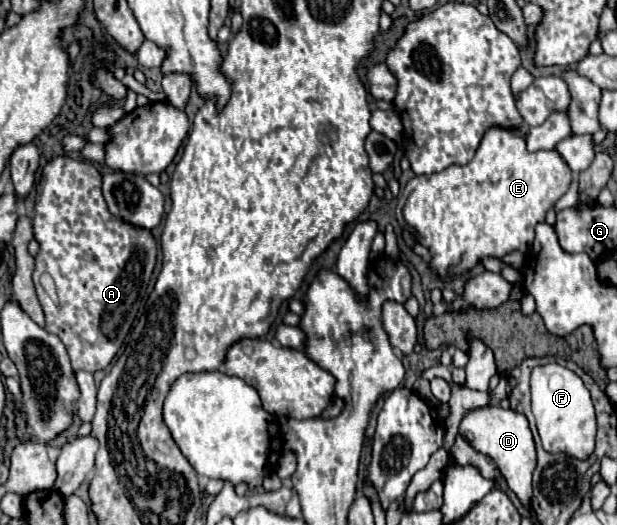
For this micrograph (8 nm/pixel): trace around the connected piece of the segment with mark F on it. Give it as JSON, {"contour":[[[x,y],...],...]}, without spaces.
{"contour":[[[559,364],[537,366],[531,374],[531,404],[537,420],[537,430],[543,448],[551,454],[567,454],[577,460],[587,460],[595,450],[597,422],[595,410],[583,380]]]}

